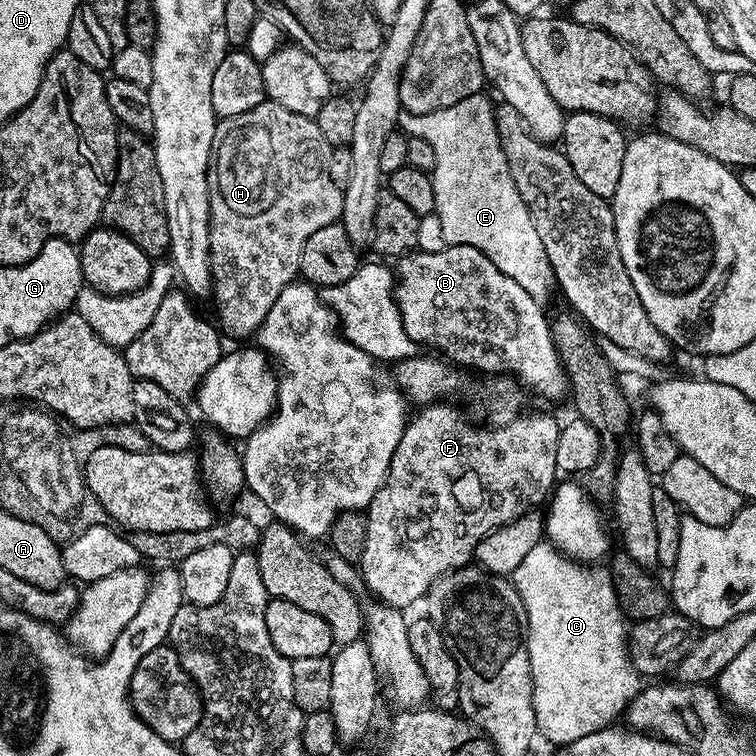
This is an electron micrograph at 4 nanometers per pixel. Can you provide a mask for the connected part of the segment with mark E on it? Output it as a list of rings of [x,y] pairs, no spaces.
[[[484,94],[462,98],[460,102],[428,114],[400,113],[399,127],[408,136],[426,138],[430,146],[434,146],[436,165],[430,173],[434,186],[435,213],[442,222],[443,237],[447,245],[461,244],[474,246],[502,270],[502,274],[510,274],[534,302],[542,306],[554,296],[554,277],[552,267],[546,258],[546,250],[542,246],[542,238],[538,238],[538,230],[534,230],[534,222],[526,210],[526,202],[518,194],[518,186],[514,186],[514,178],[510,178],[510,166],[506,166],[506,154],[502,154],[502,146],[498,142],[496,123],[494,122],[494,104]]]

